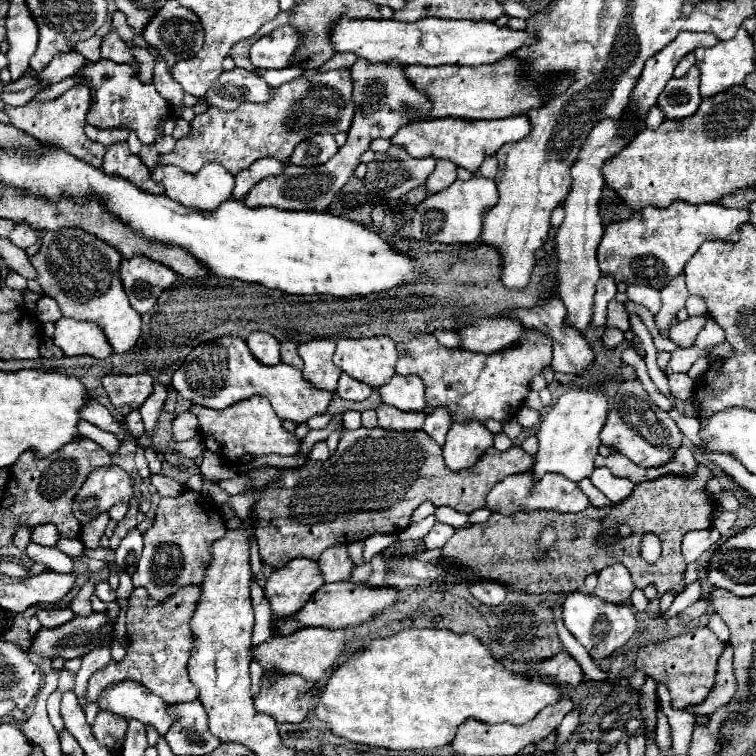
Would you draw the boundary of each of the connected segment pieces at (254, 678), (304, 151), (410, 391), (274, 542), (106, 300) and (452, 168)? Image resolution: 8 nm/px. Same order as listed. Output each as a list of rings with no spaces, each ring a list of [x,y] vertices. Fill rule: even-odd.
[[[252,661],[250,664],[250,677],[251,677],[251,692],[254,697],[260,691],[262,676],[263,670],[261,666],[257,662]]]
[[[318,134],[298,144],[298,148],[294,148],[290,156],[290,162],[296,166],[318,166],[318,164],[326,164],[336,152],[338,152],[338,146],[334,142],[334,136]]]
[[[394,374],[392,380],[380,386],[382,402],[396,406],[398,410],[418,412],[426,408],[426,386],[422,384],[420,376],[398,376]]]
[[[358,428],[344,430],[336,452],[324,462],[308,462],[306,466],[292,470],[278,470],[278,478],[260,488],[248,488],[246,494],[254,494],[252,528],[260,546],[260,556],[272,568],[282,568],[286,558],[310,558],[316,560],[326,548],[334,544],[348,544],[354,540],[366,540],[372,534],[396,534],[410,524],[410,514],[416,506],[430,500],[434,506],[450,506],[458,512],[474,512],[484,508],[488,492],[506,476],[524,472],[534,466],[534,456],[520,446],[512,446],[506,452],[490,448],[474,468],[466,472],[450,472],[442,454],[430,456],[430,436],[422,432],[390,432],[384,428]]]
[[[80,228],[46,230],[42,248],[30,258],[46,296],[52,296],[66,318],[94,322],[102,328],[114,352],[128,352],[140,338],[140,314],[130,306],[118,278],[118,252]]]
[[[438,160],[434,172],[426,178],[426,188],[430,194],[440,192],[442,188],[448,188],[448,184],[452,184],[456,180],[456,164],[450,160]]]

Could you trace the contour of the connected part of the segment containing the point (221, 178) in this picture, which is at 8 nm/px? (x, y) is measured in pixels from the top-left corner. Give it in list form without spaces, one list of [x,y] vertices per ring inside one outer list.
[[[158,164],[150,170],[150,176],[156,182],[162,182],[166,188],[166,194],[190,208],[198,208],[198,210],[214,210],[218,208],[224,200],[228,200],[232,196],[234,190],[234,176],[230,172],[226,172],[220,164],[204,164],[204,168],[200,168],[196,174],[184,172],[178,166],[172,164]]]

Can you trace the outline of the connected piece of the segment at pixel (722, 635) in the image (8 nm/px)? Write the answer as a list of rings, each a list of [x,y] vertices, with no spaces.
[[[714,612],[710,614],[710,620],[708,620],[708,628],[722,640],[722,642],[728,642],[728,628],[724,624],[724,620]]]

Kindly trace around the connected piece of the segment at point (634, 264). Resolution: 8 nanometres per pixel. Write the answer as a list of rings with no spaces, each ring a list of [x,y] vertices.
[[[676,200],[668,208],[642,208],[628,220],[606,226],[602,242],[598,246],[600,270],[612,274],[626,284],[646,284],[656,290],[664,288],[674,276],[678,276],[684,264],[696,254],[706,240],[738,240],[738,226],[748,222],[748,210],[724,208],[720,204],[690,204]]]

